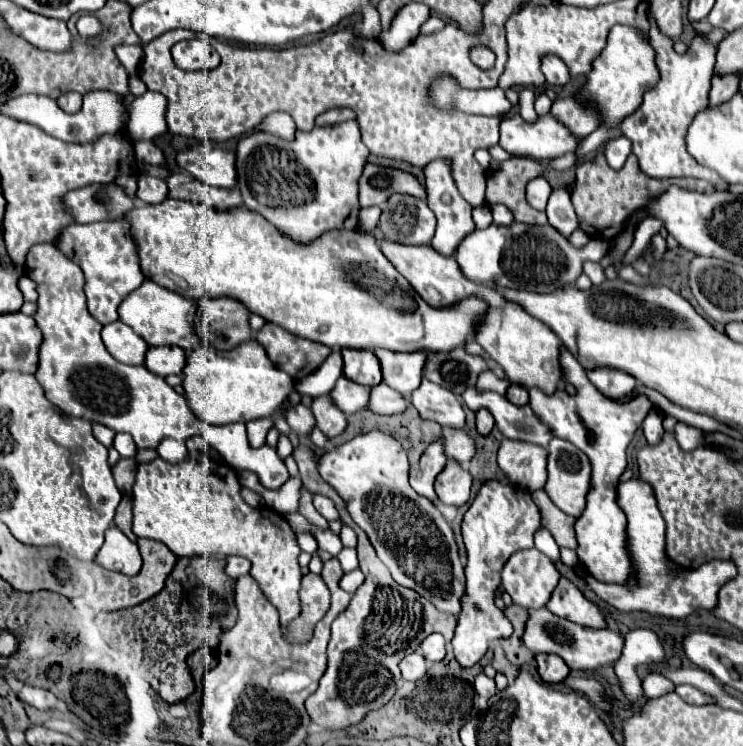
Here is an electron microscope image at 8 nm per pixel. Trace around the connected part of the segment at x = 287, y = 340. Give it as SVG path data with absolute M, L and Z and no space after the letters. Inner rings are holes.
M267 322L257 332L255 338L265 348L275 368L285 370L285 374L289 374L291 380L295 382L315 372L325 362L325 358L331 354L327 346L305 340L301 336L293 336L291 332L285 332L281 326L273 322Z

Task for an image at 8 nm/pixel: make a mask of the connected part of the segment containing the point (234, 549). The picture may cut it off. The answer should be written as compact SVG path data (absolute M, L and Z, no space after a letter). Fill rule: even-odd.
M209 456L187 458L187 460L181 462L181 464L169 464L169 462L161 460L161 458L155 458L155 460L151 460L151 462L139 464L139 466L137 466L137 478L135 478L135 484L133 484L133 532L135 532L137 538L161 540L171 552L175 552L177 558L181 558L181 556L219 556L219 558L223 558L223 556L231 556L231 554L249 558L249 560L251 560L251 576L259 582L259 588L263 590L263 594L267 596L267 600L271 600L273 606L279 610L279 616L281 616L281 632L283 632L283 636L285 636L285 634L289 632L287 626L289 626L295 618L301 616L301 602L299 602L299 596L297 596L297 592L301 590L301 570L299 570L297 556L299 556L301 550L299 550L299 546L297 546L297 536L295 536L295 532L291 530L289 522L287 522L283 516L279 516L279 514L267 516L265 512L261 512L261 510L257 510L257 508L247 506L247 504L243 502L239 490L241 490L241 484L239 484L239 480L237 480L235 470L233 470L227 462L217 462L217 460L211 460Z

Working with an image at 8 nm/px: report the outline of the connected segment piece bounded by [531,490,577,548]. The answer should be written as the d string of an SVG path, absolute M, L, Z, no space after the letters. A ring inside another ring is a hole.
M535 490L533 494L533 502L537 504L539 512L541 512L541 526L547 528L555 542L559 546L565 546L565 548L575 548L577 542L575 542L575 534L573 534L573 524L575 524L575 518L563 514L547 496L545 490Z

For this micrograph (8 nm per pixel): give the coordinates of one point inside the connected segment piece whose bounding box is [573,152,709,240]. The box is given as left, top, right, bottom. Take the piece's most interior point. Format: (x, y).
(603, 198)

